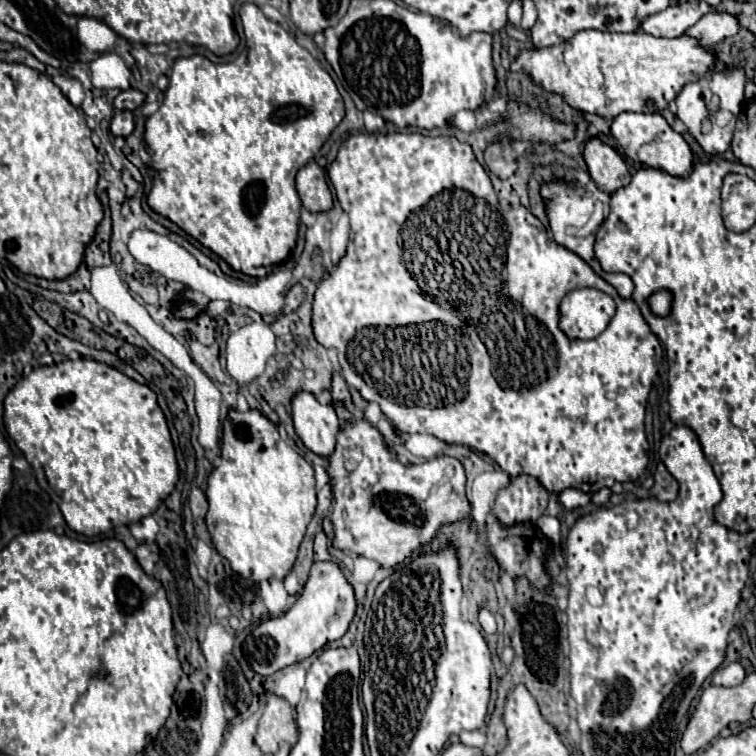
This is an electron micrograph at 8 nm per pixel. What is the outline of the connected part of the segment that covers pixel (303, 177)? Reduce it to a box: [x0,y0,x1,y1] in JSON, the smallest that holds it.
[297,160,333,212]

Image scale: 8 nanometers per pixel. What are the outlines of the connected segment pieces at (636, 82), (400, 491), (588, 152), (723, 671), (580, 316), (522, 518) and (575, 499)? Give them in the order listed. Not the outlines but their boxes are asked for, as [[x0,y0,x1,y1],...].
[[511,30,715,120],[327,418,469,568],[583,136,631,192],[713,662,745,686],[559,288,613,340],[491,474,549,526],[559,490,591,512]]

